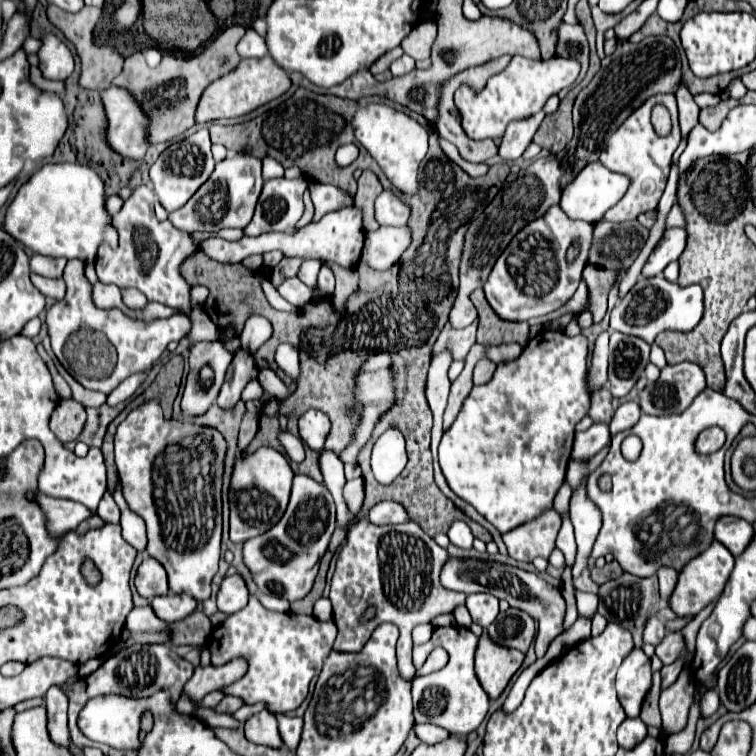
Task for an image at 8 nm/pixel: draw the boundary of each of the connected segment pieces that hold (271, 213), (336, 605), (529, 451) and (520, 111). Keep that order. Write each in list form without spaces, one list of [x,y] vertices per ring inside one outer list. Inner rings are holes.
[[[307,178],[267,180],[263,184],[255,216],[245,228],[245,234],[259,236],[265,232],[291,230],[303,214],[303,192],[307,186]]]
[[[363,518],[357,524],[353,524],[347,532],[347,542],[341,546],[337,554],[337,564],[335,564],[331,592],[329,592],[329,600],[333,602],[333,620],[339,628],[333,650],[335,652],[359,652],[367,644],[367,640],[371,638],[373,630],[379,624],[391,622],[399,628],[399,642],[397,642],[399,672],[403,678],[411,680],[415,674],[415,666],[411,662],[411,648],[413,648],[411,630],[417,624],[431,622],[439,614],[453,612],[455,606],[465,604],[465,598],[467,598],[463,592],[451,592],[439,584],[439,572],[441,572],[441,566],[447,562],[447,558],[449,558],[447,550],[437,546],[437,542],[431,536],[427,536],[419,524],[411,520],[403,524],[395,524],[395,526],[373,526],[371,522],[367,524],[367,518]],[[371,604],[377,606],[377,616],[365,624],[359,624],[361,612]]]
[[[543,330],[539,332],[535,338],[529,340],[529,344],[523,348],[521,356],[505,362],[505,364],[497,364],[497,370],[493,374],[493,378],[487,384],[481,386],[473,386],[471,394],[467,396],[467,400],[463,402],[463,408],[457,416],[457,420],[453,422],[451,428],[463,428],[463,430],[447,430],[443,434],[443,440],[439,444],[439,466],[443,476],[447,478],[447,484],[451,486],[451,490],[463,498],[465,502],[469,502],[479,514],[483,514],[501,534],[509,532],[511,528],[517,528],[521,524],[525,524],[527,520],[533,520],[539,516],[539,512],[547,510],[553,506],[553,498],[559,490],[559,486],[565,480],[565,468],[567,468],[567,460],[571,456],[571,446],[573,446],[573,436],[575,436],[575,424],[587,416],[589,406],[591,406],[591,396],[587,392],[587,384],[585,384],[585,374],[587,374],[587,356],[589,356],[589,346],[587,346],[587,338],[585,336],[565,336],[563,332],[553,332],[553,330]]]
[[[513,56],[509,66],[503,72],[495,74],[479,94],[475,94],[469,86],[461,86],[455,92],[455,104],[463,116],[463,130],[473,140],[501,138],[511,120],[533,116],[543,108],[549,96],[559,94],[559,90],[573,86],[577,76],[579,76],[579,62],[571,58],[565,60],[553,56],[547,62],[543,60],[535,62],[523,56]]]

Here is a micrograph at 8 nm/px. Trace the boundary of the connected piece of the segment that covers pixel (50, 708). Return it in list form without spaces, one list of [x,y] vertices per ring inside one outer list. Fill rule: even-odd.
[[[51,686],[45,696],[47,708],[47,730],[51,740],[63,748],[71,748],[69,728],[67,728],[67,696],[59,692],[59,686]]]

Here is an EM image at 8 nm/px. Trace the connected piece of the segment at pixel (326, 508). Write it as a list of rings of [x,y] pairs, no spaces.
[[[297,474],[289,506],[283,518],[265,534],[243,542],[243,562],[249,568],[261,594],[283,596],[289,602],[301,600],[309,594],[319,570],[319,560],[327,550],[335,530],[335,504],[331,492],[311,476]]]

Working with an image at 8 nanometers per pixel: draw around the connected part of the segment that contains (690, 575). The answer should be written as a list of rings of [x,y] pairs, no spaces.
[[[715,540],[715,544],[711,544],[711,548],[707,548],[707,552],[701,552],[699,556],[695,556],[695,560],[689,560],[685,564],[685,568],[679,572],[675,594],[671,594],[671,600],[669,600],[669,608],[677,616],[701,612],[701,608],[705,608],[711,600],[715,600],[721,594],[721,590],[725,588],[725,582],[733,570],[733,564],[735,564],[733,554]]]

